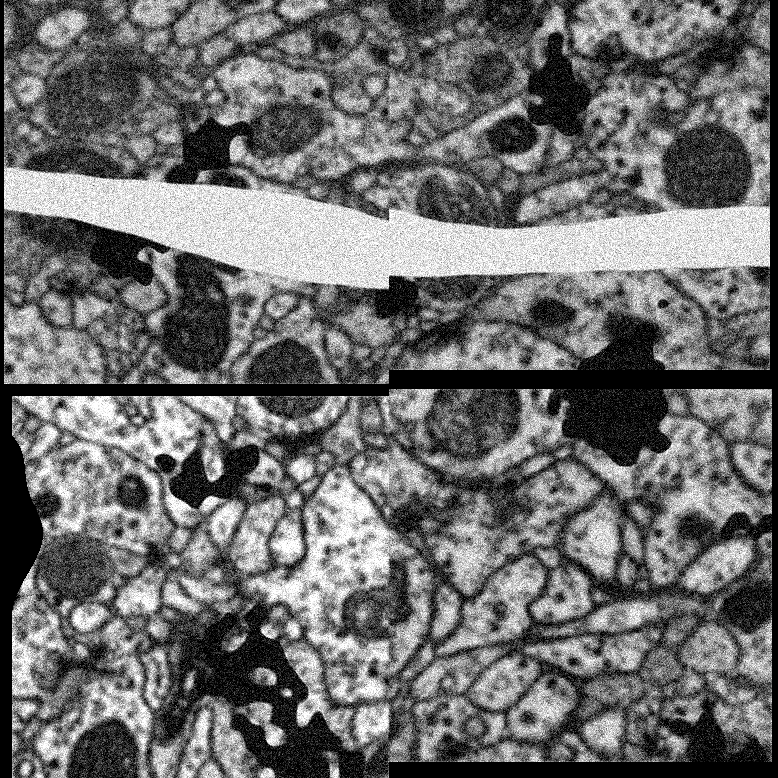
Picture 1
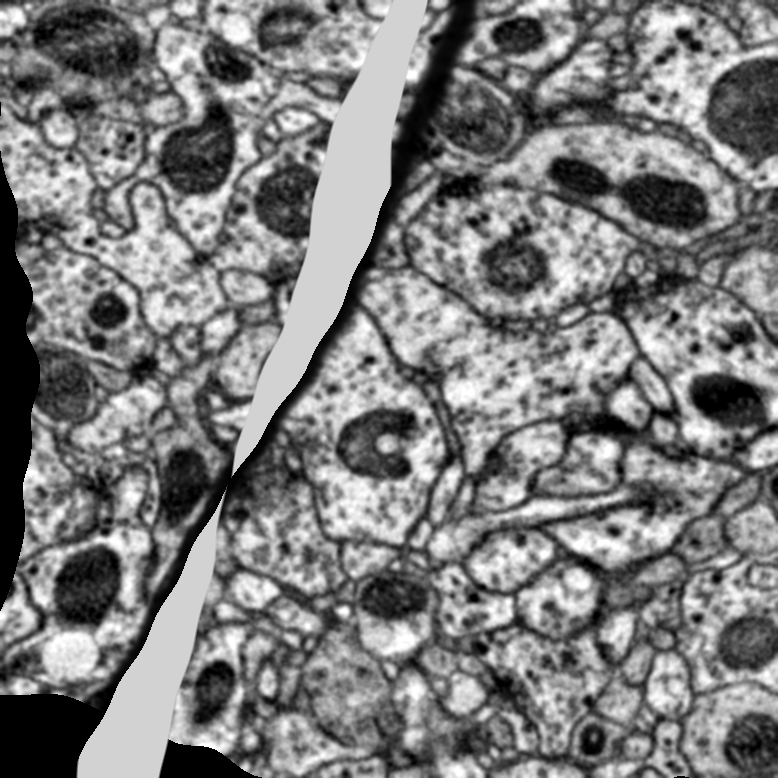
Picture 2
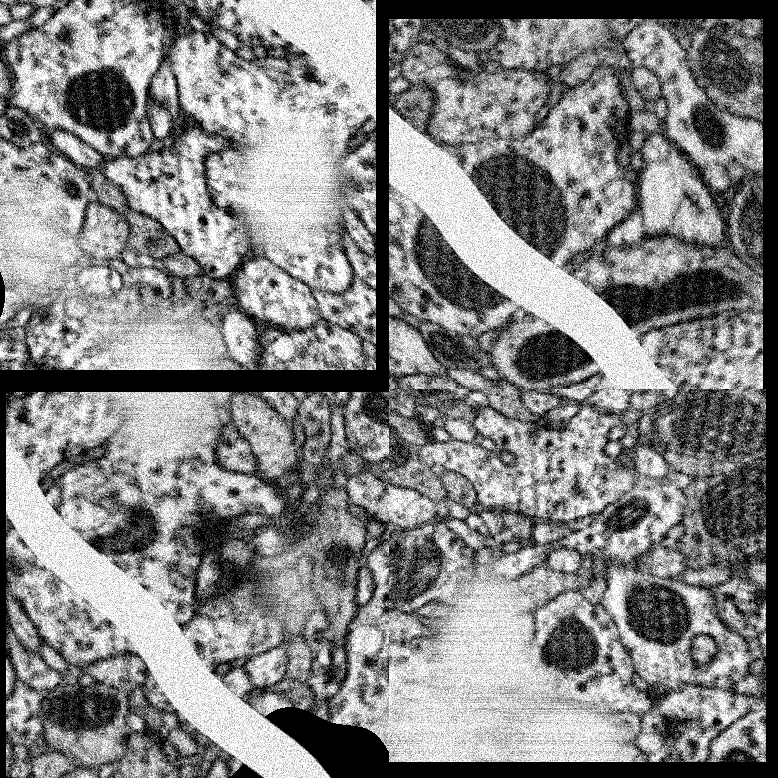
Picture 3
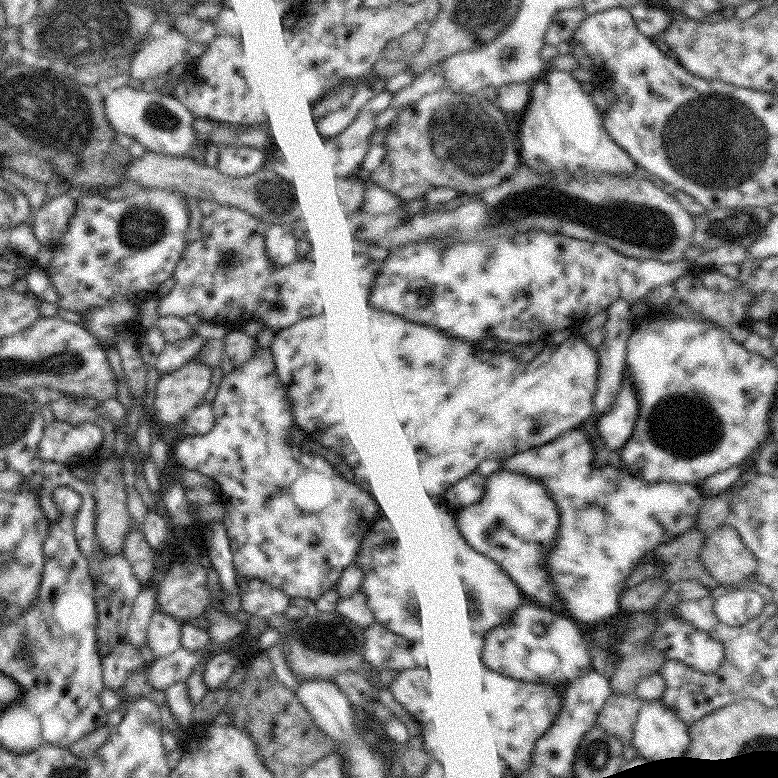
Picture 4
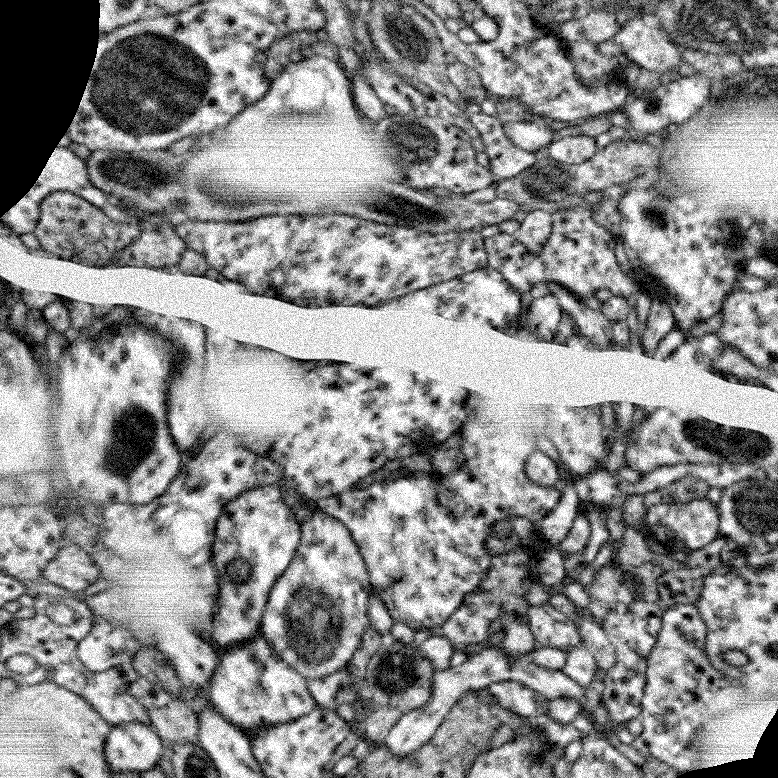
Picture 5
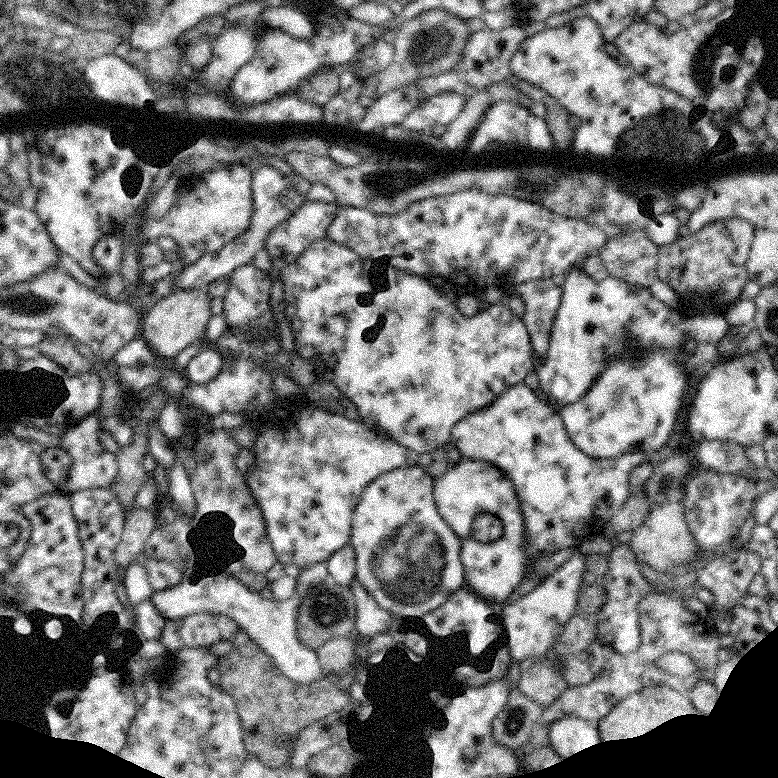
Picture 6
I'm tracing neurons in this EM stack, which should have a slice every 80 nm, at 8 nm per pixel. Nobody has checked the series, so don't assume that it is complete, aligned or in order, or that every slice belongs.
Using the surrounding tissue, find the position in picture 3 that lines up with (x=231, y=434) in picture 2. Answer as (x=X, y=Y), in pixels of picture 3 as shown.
(x=289, y=518)

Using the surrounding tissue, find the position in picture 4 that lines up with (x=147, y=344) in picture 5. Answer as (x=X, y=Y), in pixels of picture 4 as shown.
(x=684, y=346)

